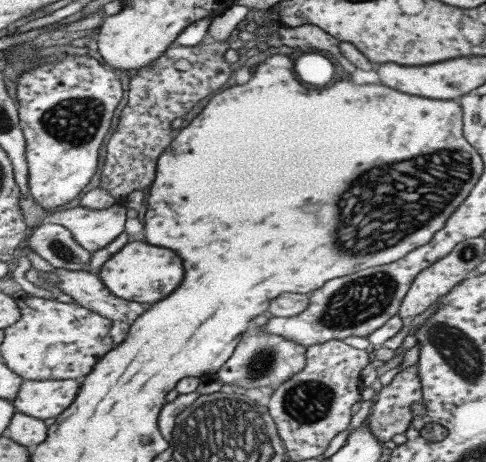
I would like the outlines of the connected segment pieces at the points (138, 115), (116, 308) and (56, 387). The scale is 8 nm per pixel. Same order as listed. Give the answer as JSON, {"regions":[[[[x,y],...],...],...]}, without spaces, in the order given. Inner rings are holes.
{"regions":[[[[205,40],[195,46],[171,46],[162,59],[151,66],[140,69],[130,80],[129,100],[123,108],[118,128],[106,144],[106,156],[101,171],[99,187],[105,187],[120,203],[134,190],[151,188],[157,176],[159,156],[170,147],[174,140],[173,120],[189,114],[195,104],[207,98],[213,90],[219,90],[233,76],[231,64],[225,60],[227,50],[232,44],[227,41]]],[[[57,268],[53,271],[59,278],[59,282],[52,282],[54,286],[54,292],[63,292],[68,294],[75,302],[83,305],[85,308],[91,309],[93,312],[99,313],[101,316],[105,316],[112,320],[113,328],[111,329],[111,336],[114,338],[115,344],[119,345],[127,339],[127,335],[130,334],[130,328],[133,326],[135,320],[139,318],[143,313],[147,312],[149,304],[140,303],[134,300],[125,300],[123,297],[115,295],[111,292],[110,288],[103,283],[101,276],[98,276],[97,272],[85,272],[85,270],[65,270],[63,268]]],[[[80,379],[27,380],[13,404],[21,413],[47,420],[62,415],[78,399]]]]}

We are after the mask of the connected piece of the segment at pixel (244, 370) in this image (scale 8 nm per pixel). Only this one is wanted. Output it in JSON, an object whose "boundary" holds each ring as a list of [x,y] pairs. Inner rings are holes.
{"boundary":[[[253,324],[242,337],[242,342],[238,344],[234,355],[218,373],[223,383],[234,384],[245,389],[259,388],[259,386],[278,389],[306,366],[306,347],[287,340],[286,337],[267,335],[262,327]]]}

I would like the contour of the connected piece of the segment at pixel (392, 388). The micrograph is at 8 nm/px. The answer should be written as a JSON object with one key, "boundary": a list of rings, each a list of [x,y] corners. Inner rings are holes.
{"boundary":[[[409,365],[401,368],[391,381],[377,392],[377,400],[367,415],[367,427],[377,441],[391,440],[395,434],[407,430],[411,419],[411,404],[421,401],[421,381],[417,367]]]}

